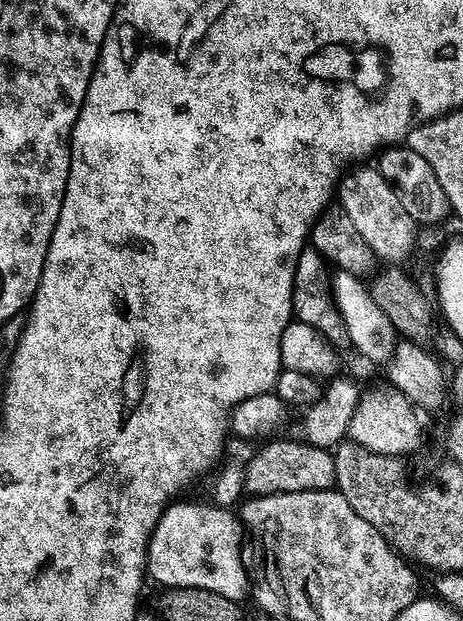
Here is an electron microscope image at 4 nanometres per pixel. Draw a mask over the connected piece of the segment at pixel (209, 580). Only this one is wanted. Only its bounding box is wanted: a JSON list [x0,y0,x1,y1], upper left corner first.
[146,502,249,602]

